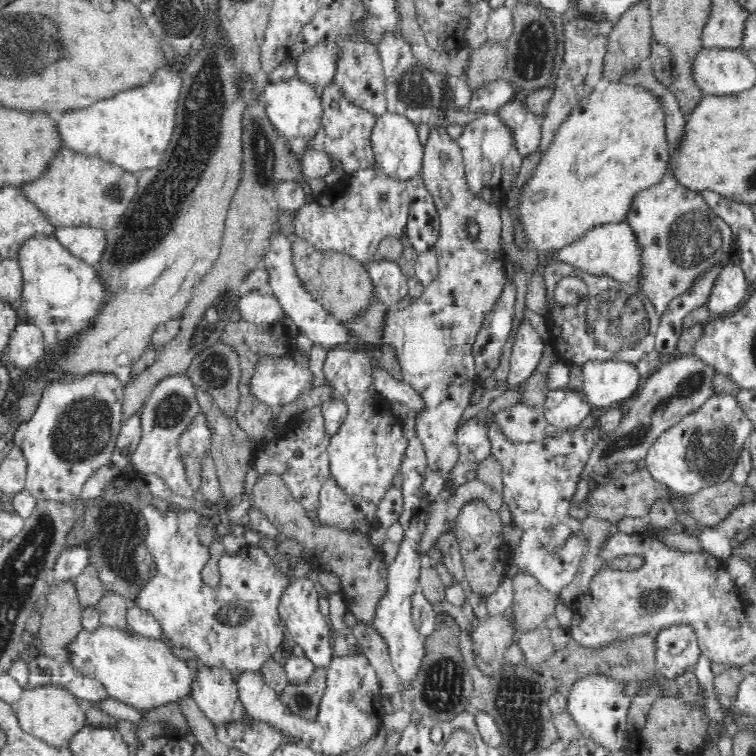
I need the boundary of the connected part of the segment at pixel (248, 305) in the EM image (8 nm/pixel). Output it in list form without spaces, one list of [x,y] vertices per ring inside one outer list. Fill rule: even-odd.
[[[249,290],[237,307],[241,321],[248,324],[279,322],[285,314],[272,292],[264,294],[261,290]]]

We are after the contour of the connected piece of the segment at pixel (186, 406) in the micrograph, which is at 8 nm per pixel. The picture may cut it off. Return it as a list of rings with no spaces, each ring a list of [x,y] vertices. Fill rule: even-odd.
[[[182,373],[163,376],[150,390],[141,413],[141,437],[137,447],[129,456],[124,471],[132,471],[142,476],[156,474],[176,496],[192,498],[198,496],[196,490],[186,482],[186,477],[177,459],[176,441],[180,433],[199,413],[197,389],[192,381]]]

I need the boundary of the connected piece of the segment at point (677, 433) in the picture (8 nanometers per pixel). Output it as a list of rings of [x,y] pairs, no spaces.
[[[713,393],[696,410],[663,430],[646,453],[645,469],[657,482],[674,492],[694,495],[730,478],[738,451],[752,430],[734,397]]]

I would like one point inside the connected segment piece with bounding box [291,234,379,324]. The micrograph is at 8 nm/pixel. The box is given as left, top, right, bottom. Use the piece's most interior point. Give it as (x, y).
(345, 288)

